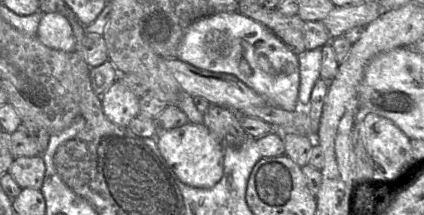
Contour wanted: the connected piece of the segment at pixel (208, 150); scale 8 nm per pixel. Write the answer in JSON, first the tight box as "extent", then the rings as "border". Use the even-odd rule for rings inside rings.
{"extent":[156,124,223,189],"border":[[[187,124],[157,134],[156,142],[164,160],[185,184],[209,189],[223,176],[223,146],[204,124]]]}

